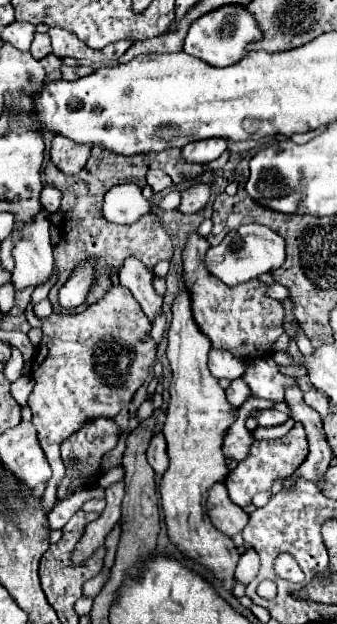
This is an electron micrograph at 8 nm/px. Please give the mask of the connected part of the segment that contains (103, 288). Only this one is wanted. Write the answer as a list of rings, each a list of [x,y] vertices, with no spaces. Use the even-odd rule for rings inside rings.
[[[97,145],[93,147],[93,151],[97,151],[97,153],[91,153],[89,163],[77,175],[63,175],[53,163],[49,163],[45,167],[47,185],[53,185],[53,187],[61,189],[63,201],[61,201],[61,209],[59,211],[65,211],[65,219],[63,219],[63,237],[65,237],[65,241],[63,243],[55,243],[55,263],[59,267],[59,281],[57,281],[57,285],[52,287],[48,295],[53,311],[59,314],[76,314],[88,307],[88,304],[82,304],[79,308],[65,309],[60,308],[58,302],[59,289],[65,285],[65,281],[71,277],[71,273],[75,271],[75,267],[81,261],[87,261],[87,259],[95,259],[97,261],[97,265],[95,265],[96,284],[91,291],[98,289],[99,300],[112,285],[110,275],[112,266],[115,269],[119,269],[119,265],[123,263],[125,257],[131,257],[131,255],[139,257],[149,269],[153,269],[159,261],[171,261],[171,257],[173,257],[171,239],[169,239],[169,235],[165,233],[163,225],[157,221],[155,215],[145,215],[139,221],[135,221],[133,225],[109,225],[107,221],[103,221],[99,217],[99,209],[101,209],[101,203],[103,203],[103,197],[113,185],[129,181],[129,183],[135,183],[139,187],[145,187],[145,175],[147,175],[149,169],[165,169],[165,173],[173,179],[175,185],[179,185],[179,183],[183,183],[187,179],[195,179],[195,177],[205,173],[203,165],[187,163],[181,157],[181,149],[177,149],[177,151],[169,149],[169,151],[163,151],[163,153],[155,153],[151,163],[147,163],[147,155],[133,155],[133,157],[123,157],[123,155],[117,157],[115,155],[115,163],[109,163],[109,167],[107,167],[105,159],[101,163]]]

